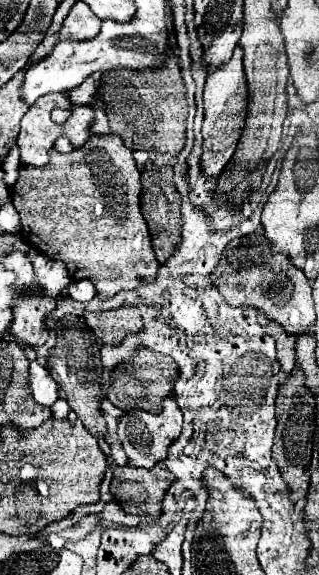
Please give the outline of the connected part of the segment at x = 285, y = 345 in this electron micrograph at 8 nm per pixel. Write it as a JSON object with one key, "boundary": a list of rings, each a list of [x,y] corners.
{"boundary":[[[260,312],[260,324],[268,324],[266,330],[268,334],[274,336],[276,340],[276,348],[278,348],[278,360],[284,368],[284,372],[292,372],[296,366],[296,356],[294,356],[294,348],[296,348],[296,336],[288,336],[288,332],[278,324],[272,322],[268,318],[264,318],[264,314]]]}

